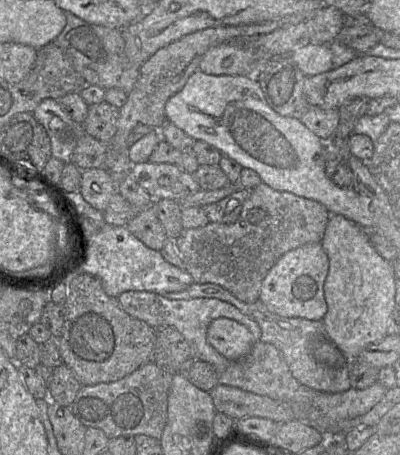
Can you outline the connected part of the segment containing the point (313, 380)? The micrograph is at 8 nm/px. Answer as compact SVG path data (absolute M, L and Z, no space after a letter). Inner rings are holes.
M192 283L180 292L169 292L161 295L169 300L216 298L225 301L236 307L241 313L253 319L259 325L261 329L260 340L274 345L279 350L291 374L301 384L326 393L339 393L351 388L349 381L350 361L356 360L347 360L344 366L334 368L320 364L314 358L314 342L318 341L318 338L328 338L325 334L322 320L316 321L278 316L271 313L259 299L254 303L242 302L223 287L212 283Z

